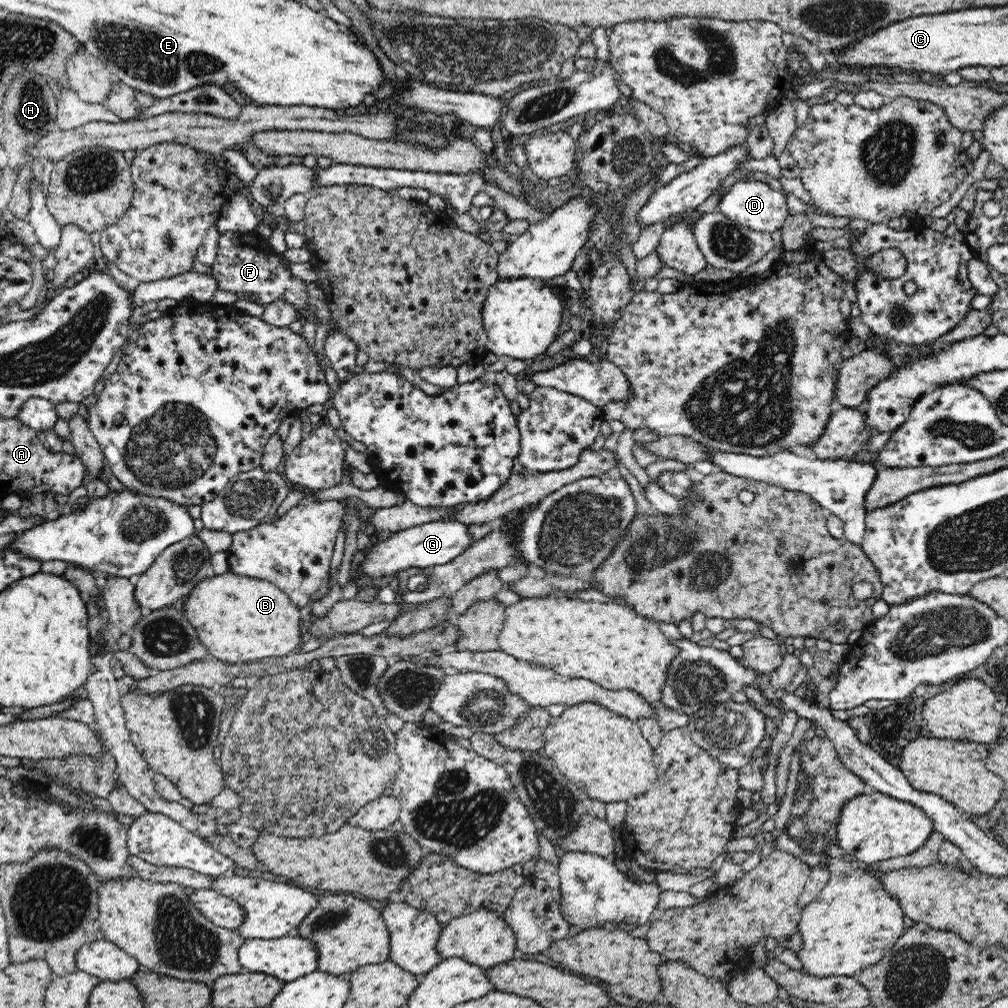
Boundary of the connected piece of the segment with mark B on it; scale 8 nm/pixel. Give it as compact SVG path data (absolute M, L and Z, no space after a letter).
M232 572L198 583L184 601L183 614L196 629L210 657L227 663L284 657L299 649L302 638L301 610L285 592L267 580L236 576Z

